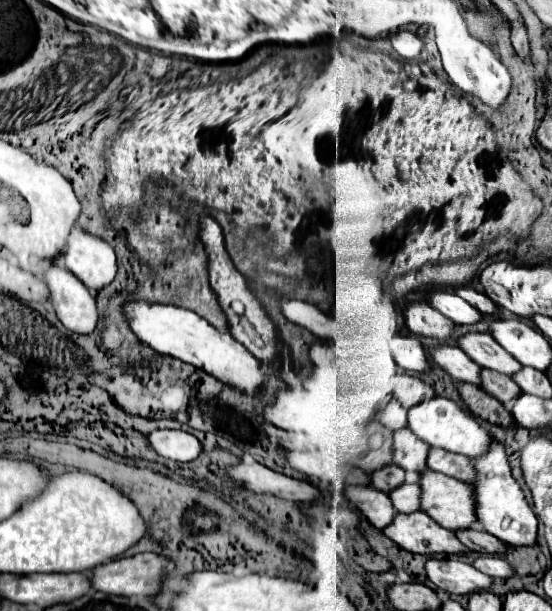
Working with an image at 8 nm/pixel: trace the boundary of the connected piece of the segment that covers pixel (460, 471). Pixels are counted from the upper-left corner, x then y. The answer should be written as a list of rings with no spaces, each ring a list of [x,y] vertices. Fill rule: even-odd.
[[[430,448],[430,454],[426,458],[426,466],[430,470],[442,472],[446,476],[452,476],[462,482],[472,482],[474,480],[474,470],[470,464],[470,458],[462,454],[454,454],[442,448]]]

